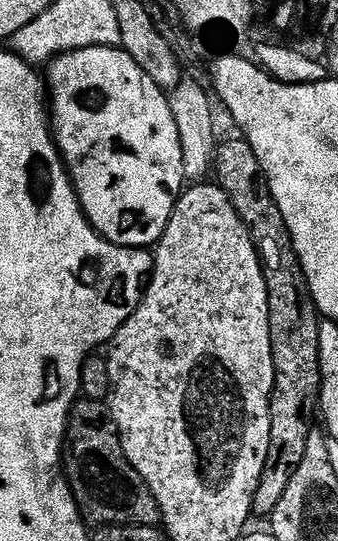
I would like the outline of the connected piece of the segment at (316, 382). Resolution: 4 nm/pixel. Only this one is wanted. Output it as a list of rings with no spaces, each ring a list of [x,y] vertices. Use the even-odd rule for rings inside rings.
[[[244,140],[226,142],[217,147],[212,163],[212,174],[217,185],[232,200],[232,208],[240,216],[240,220],[249,228],[250,239],[258,253],[258,259],[264,272],[264,284],[268,288],[268,320],[272,336],[272,364],[274,365],[274,387],[270,397],[270,423],[272,436],[268,440],[268,460],[264,460],[264,472],[260,476],[260,484],[254,497],[255,515],[269,516],[274,513],[276,504],[284,500],[284,492],[288,489],[288,480],[292,480],[292,472],[300,468],[300,460],[304,460],[304,447],[308,444],[308,436],[316,422],[316,411],[322,396],[322,373],[320,372],[320,336],[318,328],[320,315],[314,306],[298,253],[294,247],[292,236],[288,232],[288,224],[284,224],[284,216],[272,196],[262,175],[260,160],[256,160],[256,152]]]

